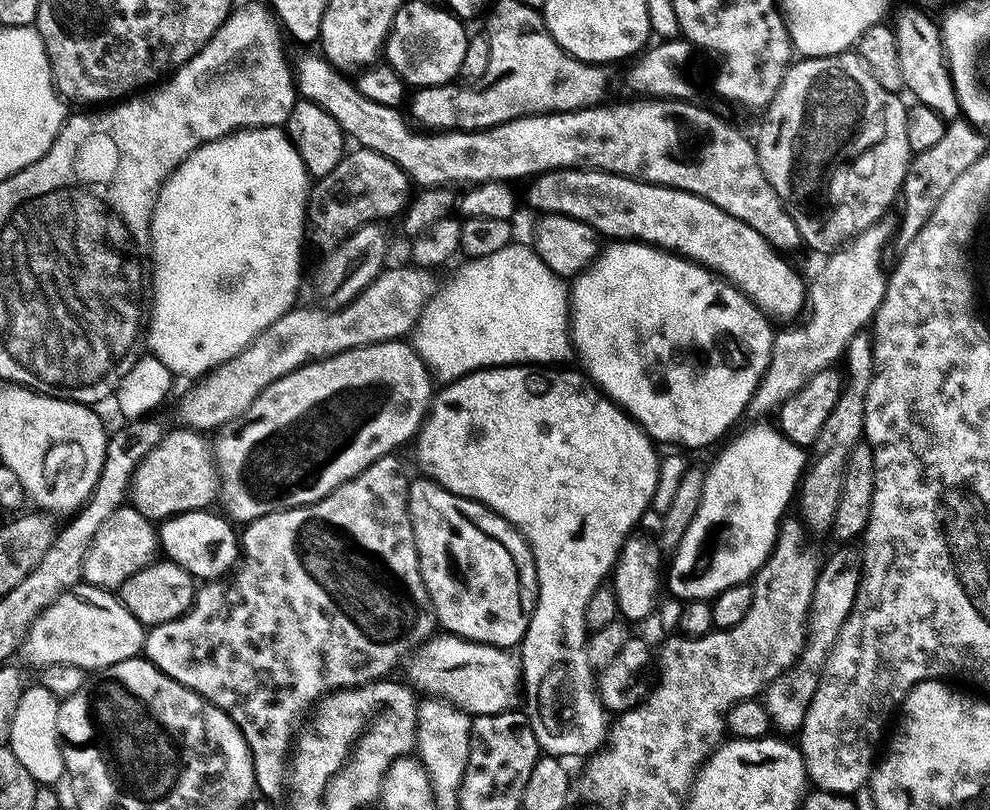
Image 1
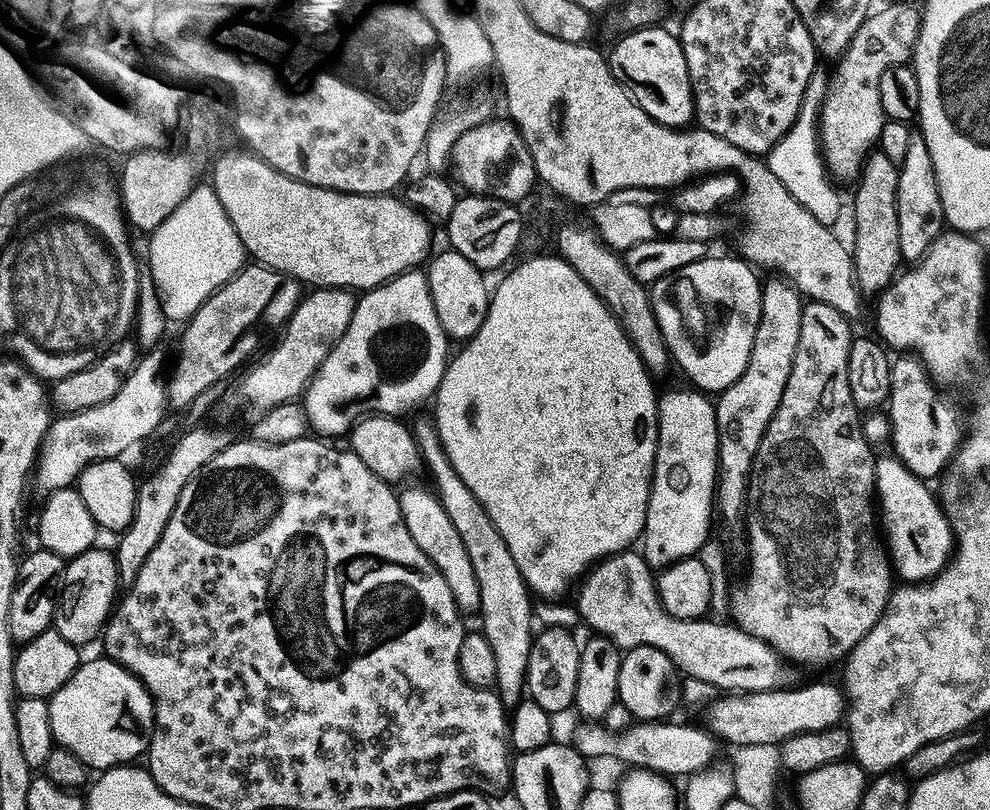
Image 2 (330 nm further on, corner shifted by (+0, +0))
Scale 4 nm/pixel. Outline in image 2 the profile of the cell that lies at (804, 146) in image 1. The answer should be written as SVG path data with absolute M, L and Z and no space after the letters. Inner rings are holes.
M892 4L881 12L873 11L848 52L835 65L836 77L832 85L827 85L820 109L820 146L833 181L859 181L865 162L879 145L886 123L880 97L882 74L913 59L914 49L920 43L921 19L921 9L912 4Z

